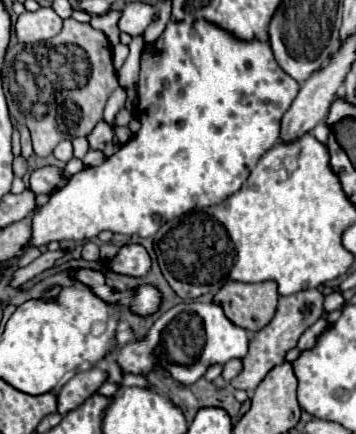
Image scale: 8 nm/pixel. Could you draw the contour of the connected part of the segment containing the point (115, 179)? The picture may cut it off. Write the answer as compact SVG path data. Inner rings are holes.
M170 20L166 32L162 34L160 42L156 44L158 54L152 54L152 50L142 54L142 68L140 68L140 84L138 84L138 102L134 108L134 116L142 122L142 128L138 130L138 134L134 134L134 138L124 144L114 156L106 158L100 166L94 168L84 168L82 172L74 174L68 184L58 190L46 206L42 206L32 220L32 240L30 246L46 246L50 240L90 240L94 236L98 236L102 230L110 230L110 232L120 232L120 234L138 234L140 238L148 238L154 236L158 232L158 228L194 208L208 208L214 204L220 204L222 200L226 200L228 196L232 196L234 192L240 190L240 186L246 182L248 174L252 172L252 168L256 166L256 162L278 142L280 136L280 118L286 112L286 108L290 108L294 96L298 94L298 82L294 78L290 78L286 72L282 72L282 68L278 66L278 62L274 60L272 48L266 42L260 40L250 40L250 42L242 42L236 40L232 34L228 34L226 30L210 24L210 22L176 22Z

